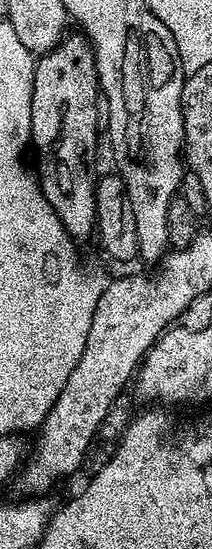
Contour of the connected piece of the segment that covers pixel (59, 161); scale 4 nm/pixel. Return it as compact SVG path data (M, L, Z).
M69 32L55 48L36 58L30 108L30 154L36 157L34 177L40 183L45 200L52 205L58 220L62 220L66 232L74 240L93 237L96 228L96 182L88 171L88 145L96 138L96 102L98 106L92 43L83 32Z

